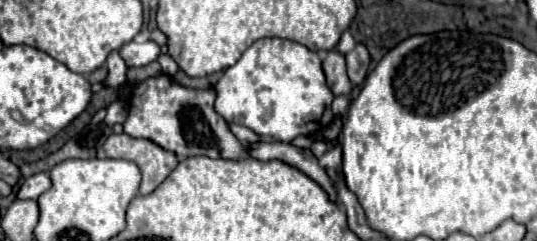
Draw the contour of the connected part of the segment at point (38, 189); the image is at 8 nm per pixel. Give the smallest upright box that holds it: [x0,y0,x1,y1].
[17,173,51,199]

